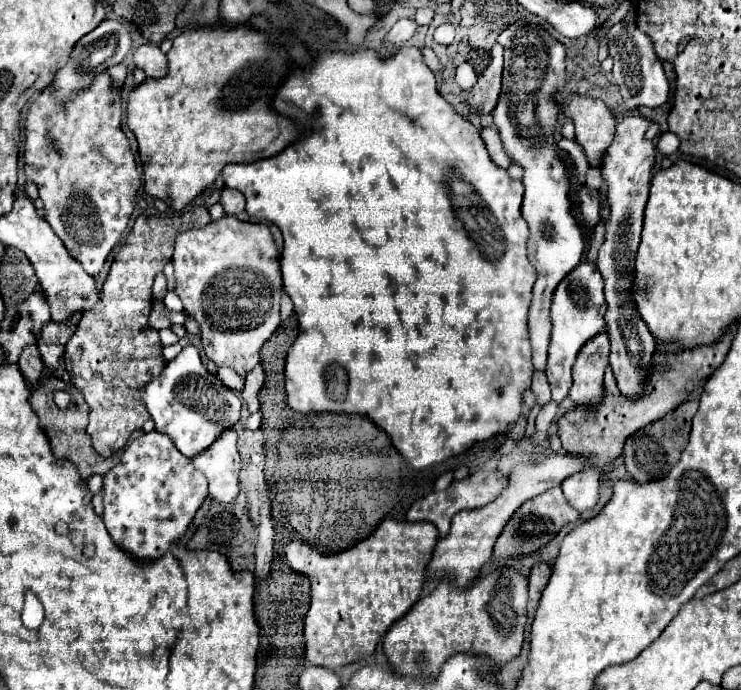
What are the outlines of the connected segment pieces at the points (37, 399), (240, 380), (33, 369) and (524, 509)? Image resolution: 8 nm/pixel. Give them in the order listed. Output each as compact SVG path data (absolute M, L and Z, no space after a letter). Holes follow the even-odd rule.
M42 377L36 385L30 387L30 405L32 405L32 409L36 411L36 415L40 419L40 427L46 431L46 435L50 439L52 453L56 457L62 457L62 459L72 461L78 467L78 471L80 471L80 475L84 479L88 479L94 473L100 473L102 475L102 473L110 471L118 463L118 455L114 455L114 457L102 457L100 453L94 451L90 435L86 435L88 405L86 405L84 397L80 395L80 391L72 383L64 383L62 379L56 379L56 377ZM54 391L66 391L66 393L70 393L72 395L70 407L60 409L54 403Z
M218 367L218 379L226 385L226 387L230 387L230 389L242 389L242 385L244 385L244 377L240 377L234 369L230 369L230 367Z
M28 345L28 347L24 347L24 351L20 353L18 367L20 367L24 379L26 379L30 385L36 383L36 381L42 377L44 363L42 363L42 359L40 359L40 351L38 351L36 345Z
M552 487L548 497L534 497L530 501L526 501L516 511L516 515L512 515L512 519L508 521L508 527L504 527L504 531L500 533L500 539L496 541L494 557L506 559L506 557L518 557L518 555L532 553L532 551L544 547L562 529L562 525L576 521L578 517L580 517L580 513L564 499L562 489Z

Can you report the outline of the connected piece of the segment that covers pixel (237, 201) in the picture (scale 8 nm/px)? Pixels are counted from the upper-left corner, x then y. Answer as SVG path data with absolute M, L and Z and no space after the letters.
M224 187L222 195L220 195L220 205L224 207L226 215L236 215L236 213L244 211L244 195L236 189Z

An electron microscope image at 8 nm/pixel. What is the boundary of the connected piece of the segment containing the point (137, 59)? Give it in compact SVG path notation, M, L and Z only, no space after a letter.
M140 45L134 51L134 65L144 69L144 73L148 77L164 77L168 71L168 63L166 63L166 55L160 51L158 45Z

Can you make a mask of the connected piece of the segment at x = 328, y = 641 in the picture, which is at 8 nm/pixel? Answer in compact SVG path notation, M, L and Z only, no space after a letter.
M384 519L374 535L336 555L322 555L310 545L290 543L286 547L288 565L312 581L310 611L304 619L306 661L336 669L372 655L390 625L418 601L436 543L438 531L432 523L394 519Z

